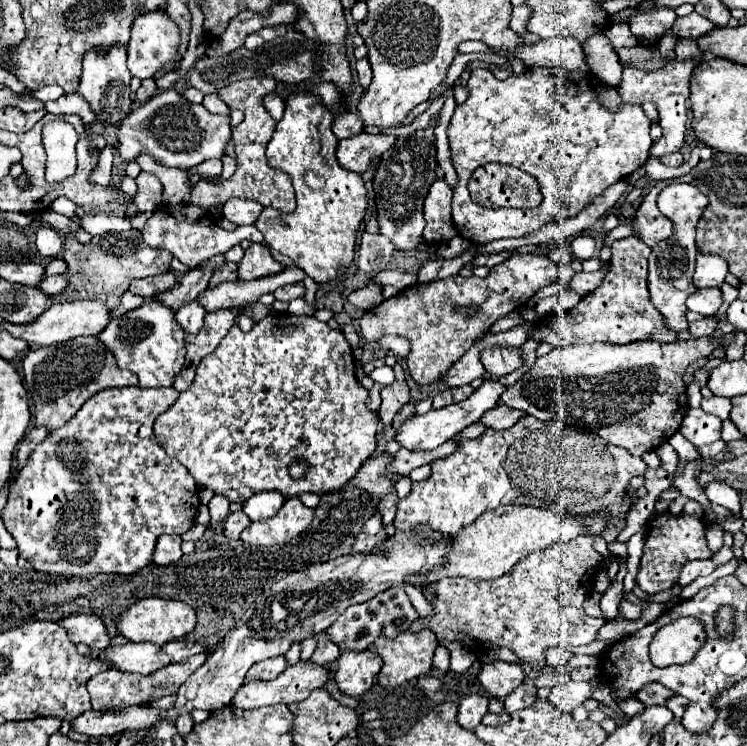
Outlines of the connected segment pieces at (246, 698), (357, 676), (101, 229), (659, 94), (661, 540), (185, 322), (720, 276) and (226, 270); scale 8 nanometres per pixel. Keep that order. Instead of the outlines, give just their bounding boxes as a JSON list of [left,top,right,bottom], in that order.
[[232,662,330,710],[334,648,382,698],[80,213,131,236],[618,62,692,158],[636,512,712,594],[176,300,206,332],[692,254,728,288],[210,262,238,288]]

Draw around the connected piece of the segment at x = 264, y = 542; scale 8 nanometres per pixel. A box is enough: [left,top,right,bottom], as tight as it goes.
[240,498,312,546]

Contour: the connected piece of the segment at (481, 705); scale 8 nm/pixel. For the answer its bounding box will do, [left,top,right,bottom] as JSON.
[458,694,488,730]

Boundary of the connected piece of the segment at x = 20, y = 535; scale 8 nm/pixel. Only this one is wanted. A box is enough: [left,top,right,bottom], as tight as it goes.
[2,386,200,576]

